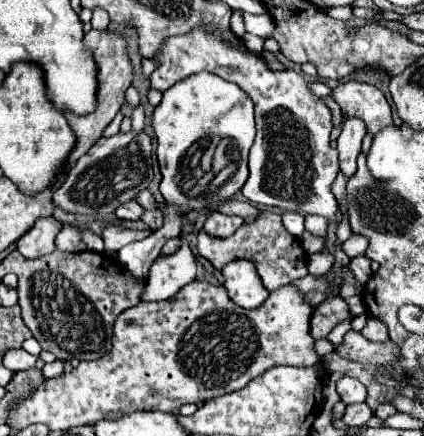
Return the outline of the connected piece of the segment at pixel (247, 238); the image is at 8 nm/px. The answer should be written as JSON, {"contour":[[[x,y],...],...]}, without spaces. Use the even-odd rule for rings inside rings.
{"contour":[[[263,212],[255,222],[251,224],[243,224],[241,228],[237,228],[237,232],[233,236],[227,236],[227,240],[217,240],[213,236],[209,236],[205,230],[201,230],[197,234],[197,252],[207,258],[217,270],[221,270],[229,260],[233,258],[247,258],[255,264],[263,286],[271,292],[277,290],[281,286],[287,286],[289,282],[303,278],[307,274],[307,254],[301,248],[299,240],[289,234],[281,222],[279,214],[273,212]]]}

